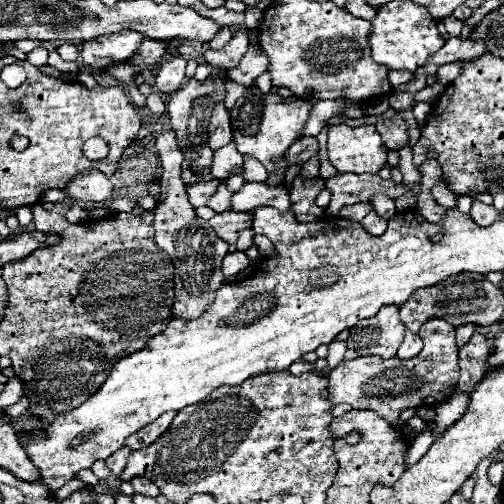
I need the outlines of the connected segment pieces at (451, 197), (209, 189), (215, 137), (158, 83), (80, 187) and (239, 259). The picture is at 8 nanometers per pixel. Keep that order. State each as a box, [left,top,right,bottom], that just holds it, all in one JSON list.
[[432,182,456,209],[188,180,218,208],[208,102,232,150],[154,56,186,94],[66,170,112,202],[220,252,256,278]]

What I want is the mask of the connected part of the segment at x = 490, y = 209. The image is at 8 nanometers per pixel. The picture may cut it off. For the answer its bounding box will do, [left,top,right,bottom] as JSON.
[470,200,502,226]

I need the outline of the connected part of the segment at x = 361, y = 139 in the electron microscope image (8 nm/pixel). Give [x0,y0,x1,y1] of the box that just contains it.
[328,124,388,174]

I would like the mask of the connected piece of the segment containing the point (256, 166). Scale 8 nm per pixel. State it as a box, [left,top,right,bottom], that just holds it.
[242,156,268,182]

